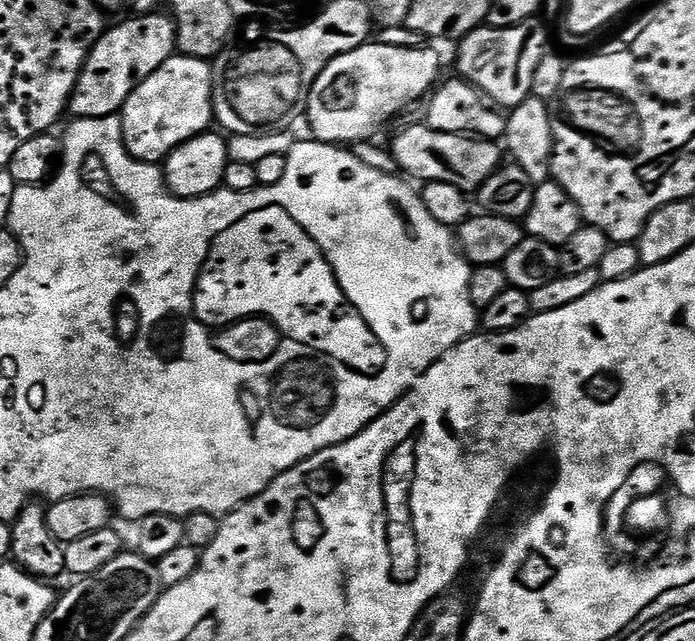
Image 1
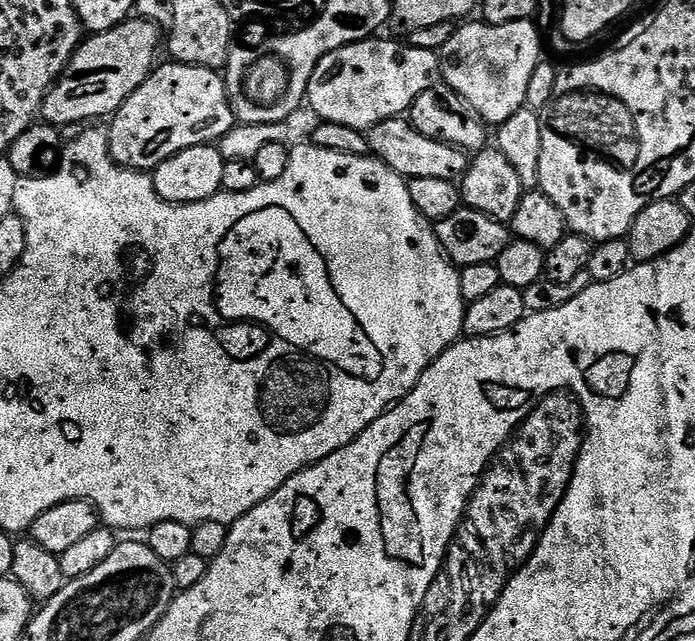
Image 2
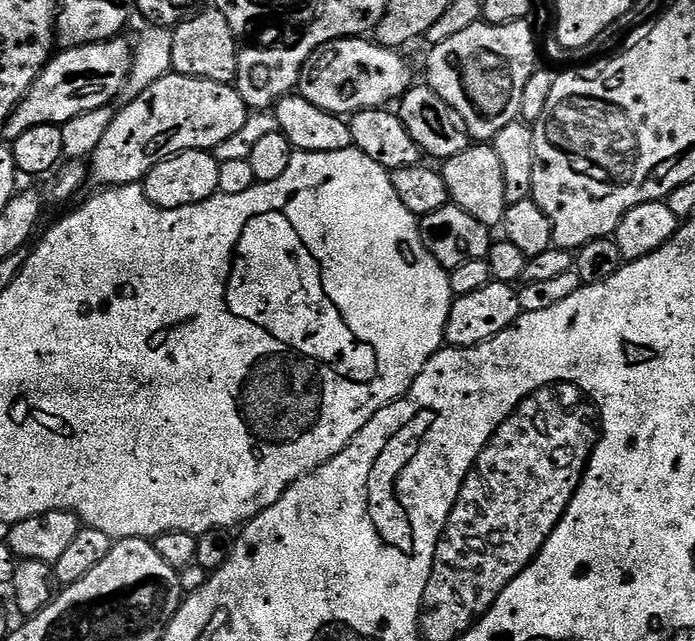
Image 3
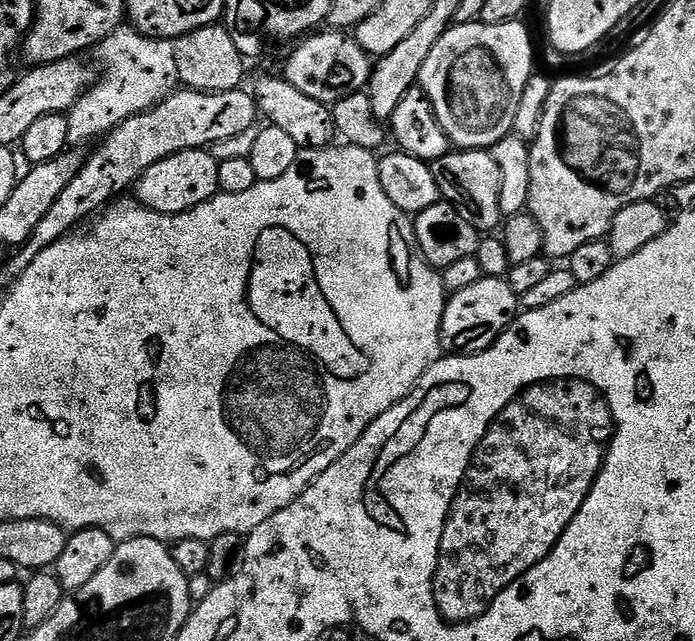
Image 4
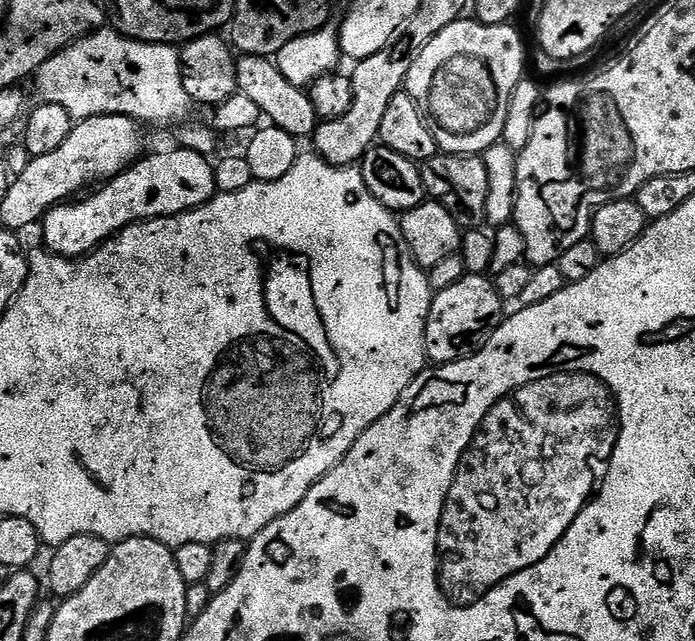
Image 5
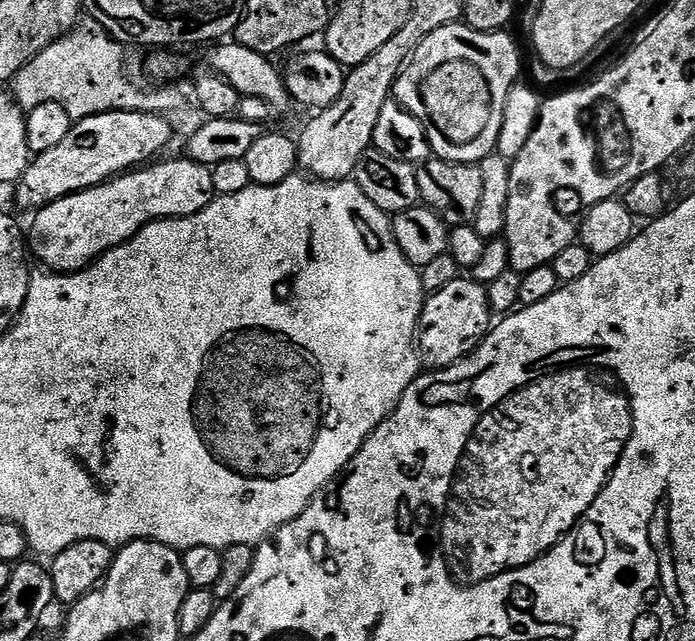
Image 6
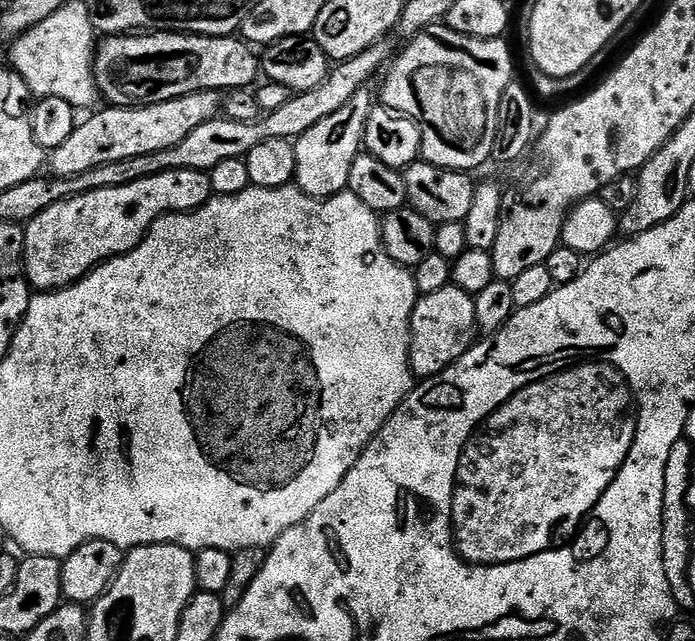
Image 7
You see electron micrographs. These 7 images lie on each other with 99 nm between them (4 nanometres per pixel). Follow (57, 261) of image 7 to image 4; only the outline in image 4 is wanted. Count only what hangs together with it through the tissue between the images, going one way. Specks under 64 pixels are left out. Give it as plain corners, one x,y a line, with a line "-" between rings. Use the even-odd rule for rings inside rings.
187,148
185,152
176,152
172,156
162,158
162,162
154,162
154,166
150,166
140,179
134,185
135,199
139,201
143,207
161,212
162,214
178,214
190,210
194,206
198,206
202,202
211,200
213,196
220,192
218,186
218,163
212,157
211,151
202,148

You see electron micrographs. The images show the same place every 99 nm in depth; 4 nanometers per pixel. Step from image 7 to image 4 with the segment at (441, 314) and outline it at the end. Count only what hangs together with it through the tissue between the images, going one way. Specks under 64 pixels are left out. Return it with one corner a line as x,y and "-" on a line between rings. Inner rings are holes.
486,276
474,282
474,286
466,286
466,290
458,290
447,297
440,326
440,346
445,353
473,356
475,352
485,352
503,332
511,326
521,311
520,297
510,290
507,279
499,276

